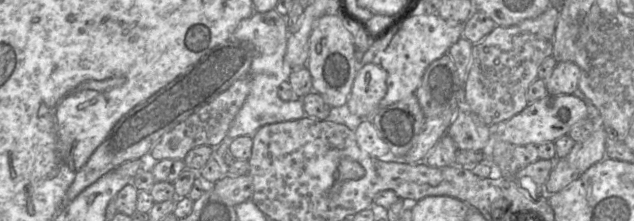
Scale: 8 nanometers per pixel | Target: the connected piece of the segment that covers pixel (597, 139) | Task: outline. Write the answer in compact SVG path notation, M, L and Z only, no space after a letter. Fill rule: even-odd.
M588 99L583 100L587 103L590 118L593 120L593 132L585 141L576 142L566 158L579 174L606 158L606 132L602 118Z

